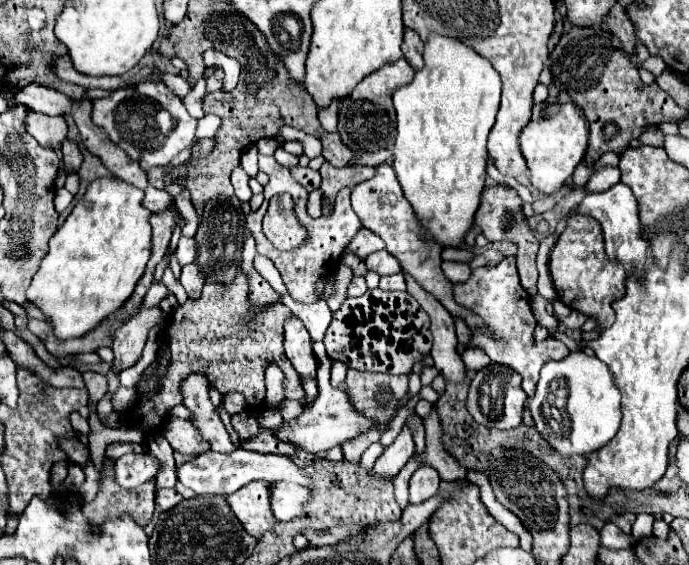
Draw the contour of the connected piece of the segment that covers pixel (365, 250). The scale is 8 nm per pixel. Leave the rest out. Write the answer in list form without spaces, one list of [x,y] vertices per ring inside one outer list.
[[[360,228],[356,232],[356,236],[352,238],[352,242],[348,244],[348,250],[356,256],[360,256],[362,260],[370,254],[370,252],[376,252],[376,250],[382,250],[384,244],[382,244],[382,238],[376,236],[374,232],[366,230],[366,228]]]

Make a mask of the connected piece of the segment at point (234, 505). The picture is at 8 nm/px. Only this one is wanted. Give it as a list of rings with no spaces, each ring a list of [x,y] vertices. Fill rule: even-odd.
[[[250,482],[242,490],[226,496],[230,508],[256,540],[262,538],[264,532],[272,530],[276,524],[270,512],[270,484],[268,482]]]

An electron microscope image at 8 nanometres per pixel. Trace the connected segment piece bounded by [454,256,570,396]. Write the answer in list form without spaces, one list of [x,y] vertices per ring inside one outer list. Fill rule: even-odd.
[[[514,256],[502,258],[502,262],[494,268],[476,268],[464,284],[454,286],[454,296],[458,304],[464,304],[466,308],[482,316],[484,322],[498,336],[498,340],[494,340],[484,336],[482,332],[472,332],[472,346],[480,346],[484,352],[488,352],[492,362],[500,362],[514,368],[522,376],[522,388],[528,396],[534,396],[534,388],[542,364],[550,360],[560,360],[570,352],[560,340],[534,342],[534,328],[537,321],[530,308],[530,296],[520,284]]]

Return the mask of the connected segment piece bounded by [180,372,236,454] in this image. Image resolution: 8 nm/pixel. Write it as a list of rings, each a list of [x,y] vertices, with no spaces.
[[[196,372],[188,374],[180,384],[180,392],[184,398],[182,404],[190,410],[192,424],[210,442],[210,448],[214,452],[228,454],[236,450],[236,446],[232,444],[230,434],[228,434],[226,426],[222,424],[214,404],[210,402],[208,382],[210,380],[204,374],[196,374]]]

